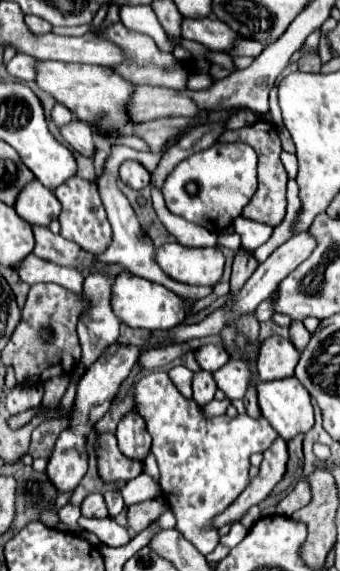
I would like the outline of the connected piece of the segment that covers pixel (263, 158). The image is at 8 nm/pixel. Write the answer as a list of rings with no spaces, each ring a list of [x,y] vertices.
[[[258,120],[252,126],[244,126],[244,128],[238,128],[238,130],[226,130],[220,136],[220,142],[246,142],[256,150],[256,154],[258,154],[258,190],[252,196],[252,200],[246,204],[246,208],[242,210],[242,216],[246,216],[250,220],[270,224],[270,226],[278,226],[286,216],[288,174],[286,174],[286,168],[280,162],[282,146],[280,146],[280,138],[278,138],[276,128],[266,120]]]

